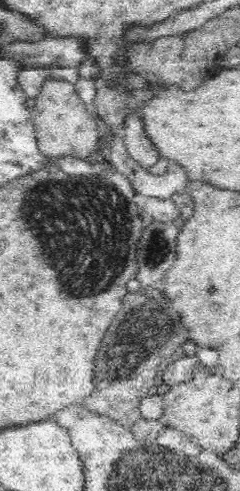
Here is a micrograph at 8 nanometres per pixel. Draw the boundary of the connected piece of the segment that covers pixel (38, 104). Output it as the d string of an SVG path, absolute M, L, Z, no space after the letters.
M48 80L42 93L35 98L30 114L36 130L38 149L48 164L59 166L60 161L68 157L82 160L100 158L98 125L74 85L60 80Z

